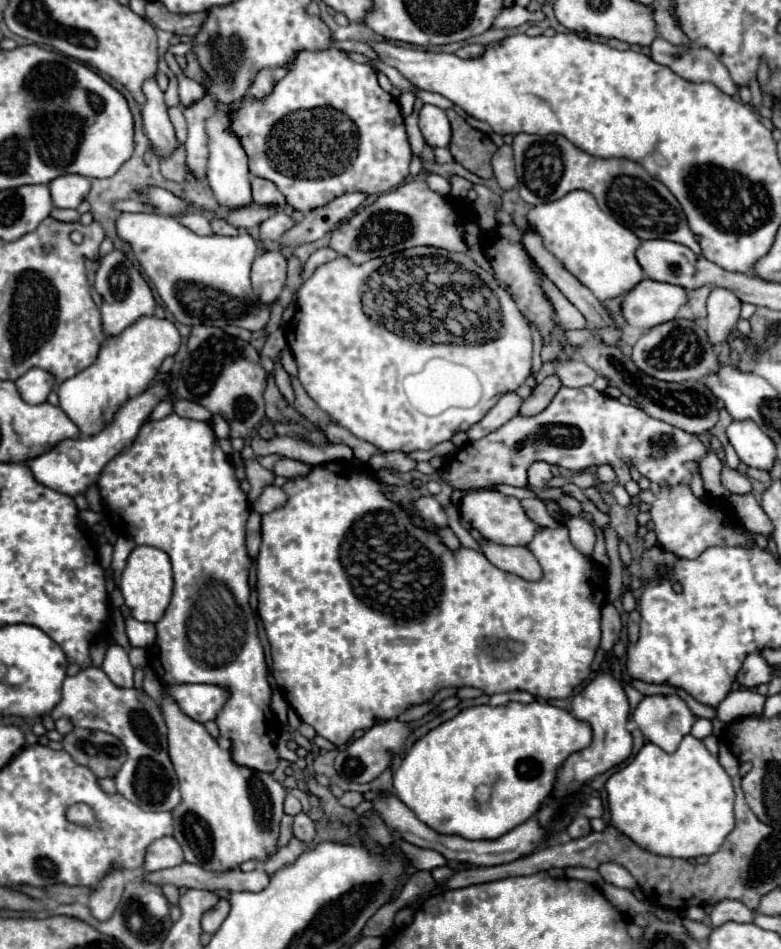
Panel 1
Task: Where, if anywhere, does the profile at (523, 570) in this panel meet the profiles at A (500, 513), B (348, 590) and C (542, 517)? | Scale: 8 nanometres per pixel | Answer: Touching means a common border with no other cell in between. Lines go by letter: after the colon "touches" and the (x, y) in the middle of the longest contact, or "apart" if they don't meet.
A: touches (504, 544)
B: touches (513, 572)
C: apart

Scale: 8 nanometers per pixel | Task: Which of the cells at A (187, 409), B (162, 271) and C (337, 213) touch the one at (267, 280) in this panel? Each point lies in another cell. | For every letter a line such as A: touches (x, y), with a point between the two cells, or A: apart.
A: apart
B: touches (251, 283)
C: touches (270, 248)

